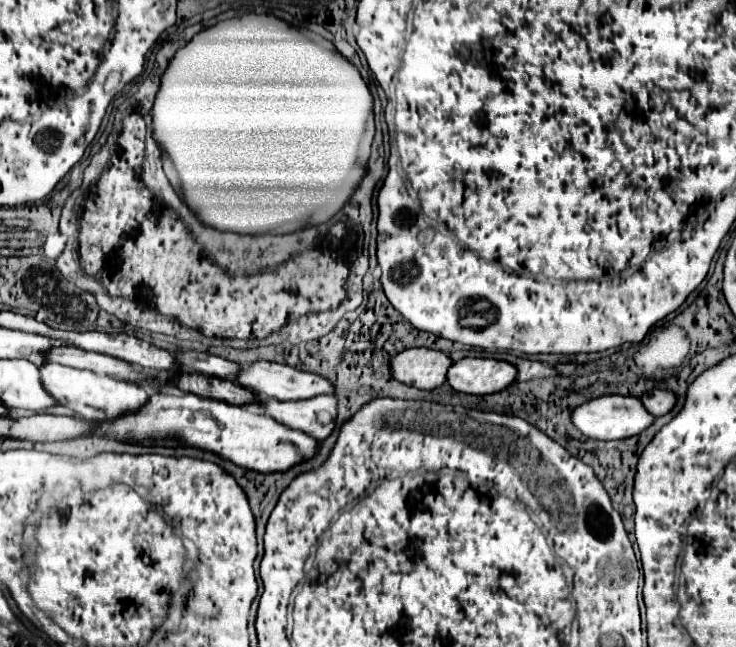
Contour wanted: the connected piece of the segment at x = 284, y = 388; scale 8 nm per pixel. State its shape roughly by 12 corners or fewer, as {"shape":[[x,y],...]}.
{"shape":[[257,361],[235,381],[257,397],[301,401],[333,395],[333,383]]}

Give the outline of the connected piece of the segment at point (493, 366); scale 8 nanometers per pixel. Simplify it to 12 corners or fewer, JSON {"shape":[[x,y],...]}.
{"shape":[[463,357],[447,383],[467,395],[491,395],[515,381],[515,367]]}

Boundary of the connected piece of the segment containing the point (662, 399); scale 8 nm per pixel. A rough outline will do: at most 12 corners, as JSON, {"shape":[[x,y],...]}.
{"shape":[[661,389],[641,397],[645,409],[655,415],[667,415],[677,395]]}

